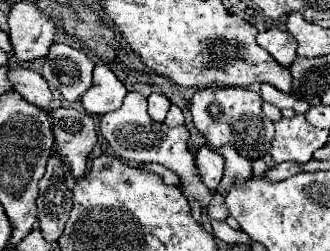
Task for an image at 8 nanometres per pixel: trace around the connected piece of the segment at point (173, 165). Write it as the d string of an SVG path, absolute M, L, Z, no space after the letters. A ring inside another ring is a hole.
M128 92L124 98L124 104L102 116L100 120L100 132L102 136L108 140L110 148L116 152L116 156L120 160L126 160L130 164L148 164L148 162L160 162L166 168L174 170L180 176L180 188L184 192L184 196L188 200L198 200L202 208L208 206L208 202L212 200L214 192L204 188L200 174L196 172L196 164L194 164L194 154L188 148L188 130L184 126L178 128L166 128L166 124L156 124L150 120L148 112L146 112L146 98L138 92Z

